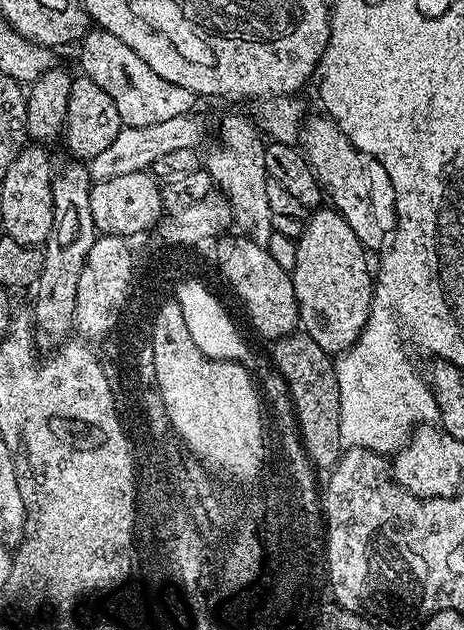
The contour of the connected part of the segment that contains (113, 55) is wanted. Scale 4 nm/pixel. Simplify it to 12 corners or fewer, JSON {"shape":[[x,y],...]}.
{"shape":[[94,27],[85,76],[123,126],[152,127],[193,110],[196,95],[160,79],[128,43]]}

